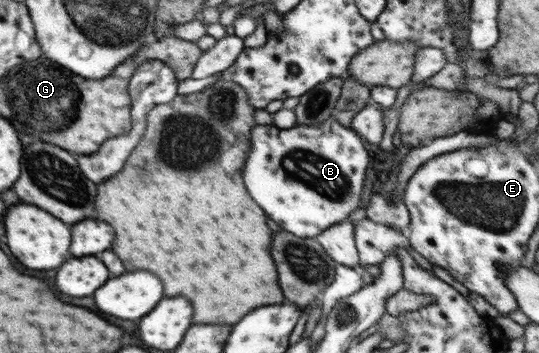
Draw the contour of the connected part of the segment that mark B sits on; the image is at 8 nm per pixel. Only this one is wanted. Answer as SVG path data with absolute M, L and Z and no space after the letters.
M333 117L327 118L323 125L319 127L311 127L311 125L296 125L291 129L279 129L275 125L256 125L252 131L251 153L247 155L247 163L243 167L243 181L247 185L247 191L251 193L253 201L259 203L259 207L281 225L281 229L297 235L297 237L317 237L323 233L327 227L331 227L336 223L341 223L348 219L348 215L353 213L358 207L361 207L361 191L363 191L363 183L365 183L365 173L369 167L371 156L363 145L362 137L350 127L343 127Z

